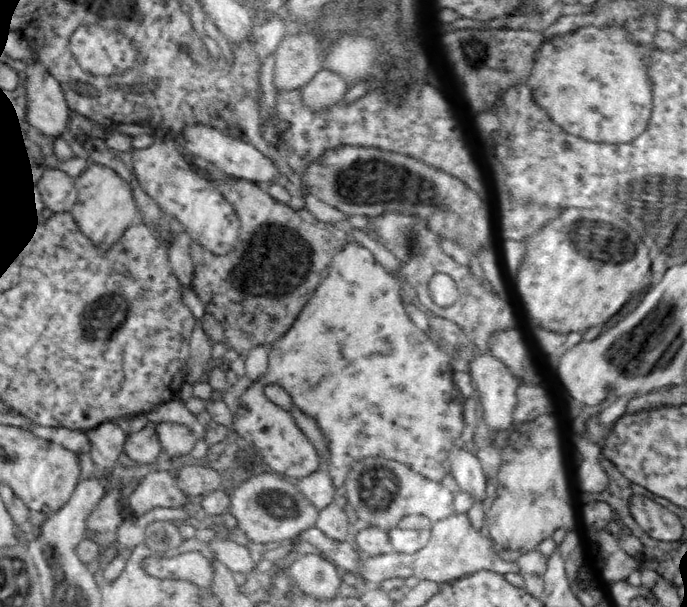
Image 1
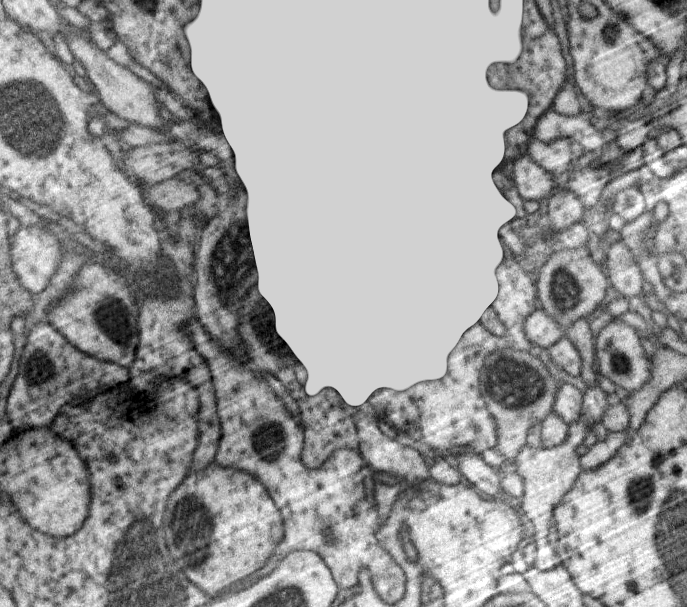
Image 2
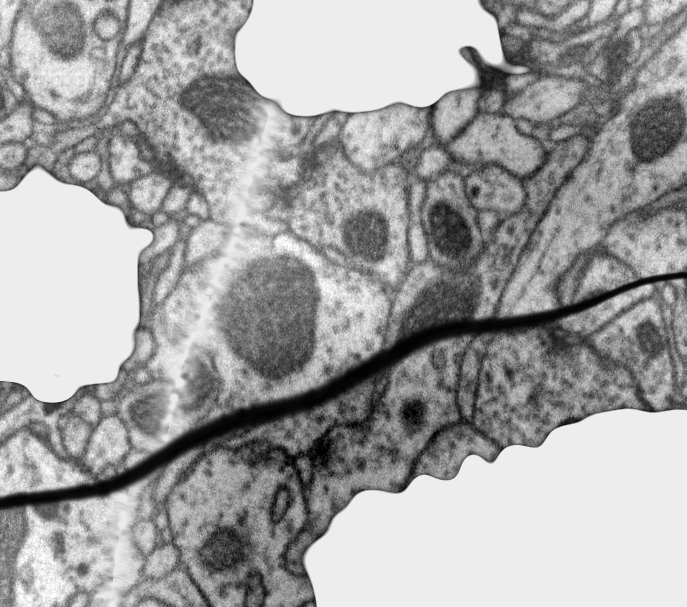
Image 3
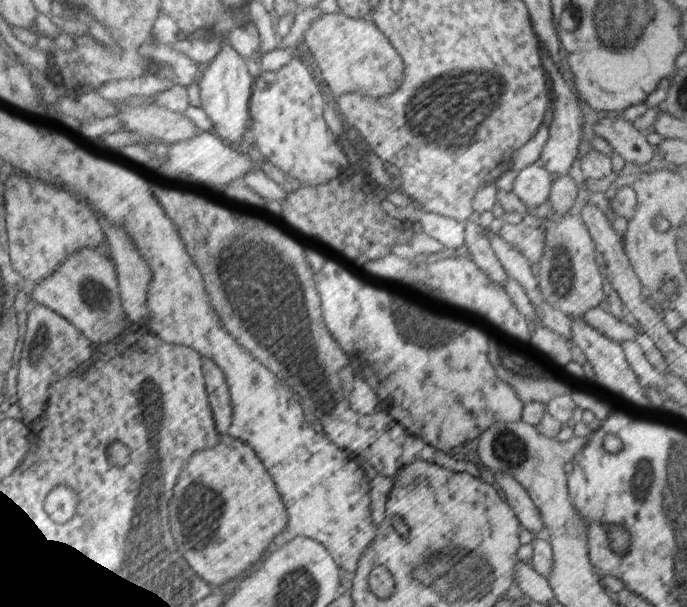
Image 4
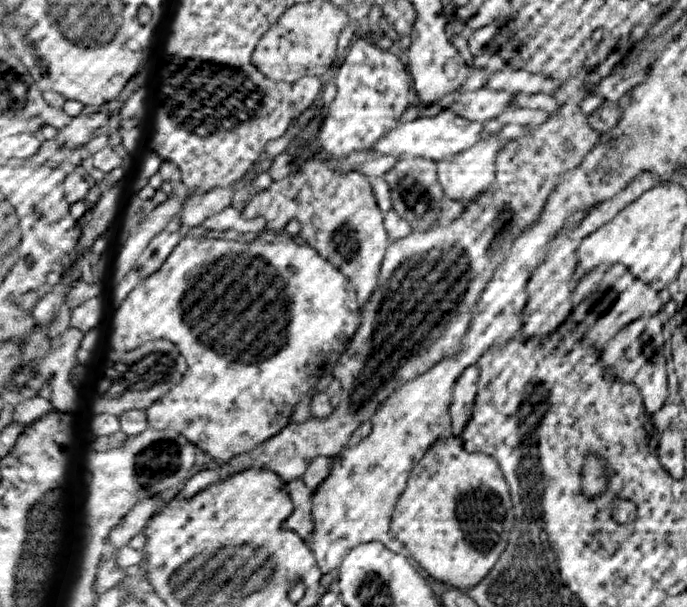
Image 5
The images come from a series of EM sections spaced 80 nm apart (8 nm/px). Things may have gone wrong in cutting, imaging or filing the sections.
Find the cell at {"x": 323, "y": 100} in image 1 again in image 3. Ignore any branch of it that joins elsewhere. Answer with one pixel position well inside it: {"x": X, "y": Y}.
{"x": 493, "y": 188}

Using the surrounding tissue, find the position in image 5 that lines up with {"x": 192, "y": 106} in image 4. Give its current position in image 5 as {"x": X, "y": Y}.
{"x": 468, "y": 85}

